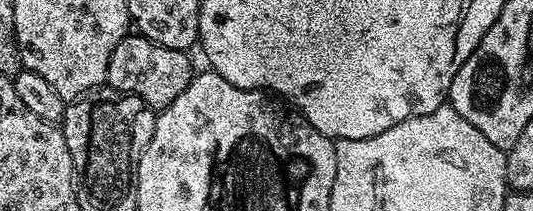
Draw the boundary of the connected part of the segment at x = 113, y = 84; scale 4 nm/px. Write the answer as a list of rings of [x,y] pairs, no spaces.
[[[128,34],[112,50],[112,58],[108,58],[108,74],[106,84],[118,92],[128,92],[139,96],[148,107],[155,110],[167,108],[188,86],[188,82],[196,75],[196,68],[190,65],[189,55],[180,50],[172,50],[152,42],[141,34]]]

